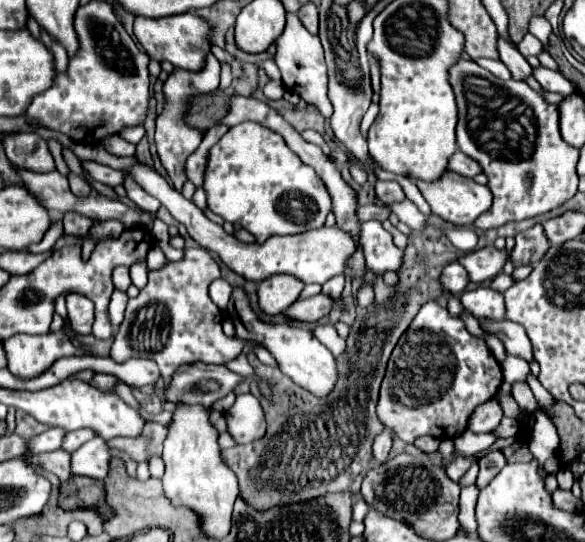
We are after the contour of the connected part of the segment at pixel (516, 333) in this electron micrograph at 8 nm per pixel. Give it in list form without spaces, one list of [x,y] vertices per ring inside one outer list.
[[[482,319],[480,321],[482,329],[486,333],[492,333],[496,331],[498,339],[504,343],[506,351],[512,353],[512,355],[518,355],[526,361],[532,361],[532,347],[530,347],[530,341],[526,337],[526,331],[524,327],[520,327],[518,323],[512,323],[508,319],[504,321],[492,321],[492,319]]]

